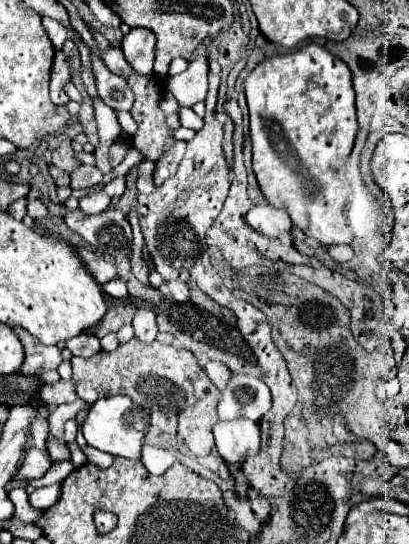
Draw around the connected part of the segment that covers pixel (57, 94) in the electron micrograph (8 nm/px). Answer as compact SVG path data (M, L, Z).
M62 50L56 52L54 64L52 64L52 80L50 80L50 98L54 104L68 104L68 96L64 92L64 86L72 80L70 72L70 60Z

